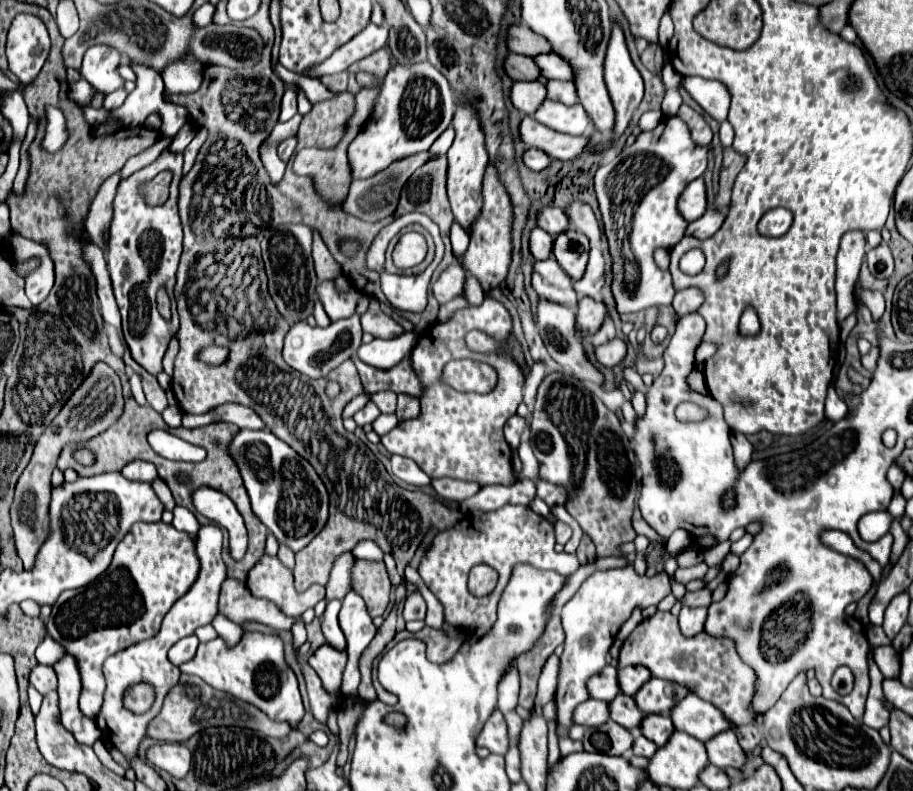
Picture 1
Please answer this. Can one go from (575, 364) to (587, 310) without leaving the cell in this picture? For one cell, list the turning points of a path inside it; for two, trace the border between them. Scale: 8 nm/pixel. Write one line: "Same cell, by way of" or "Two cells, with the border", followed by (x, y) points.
Two cells, with the border (576, 310), (576, 326), (578, 332), (581, 334), (581, 337), (583, 337), (583, 339)

